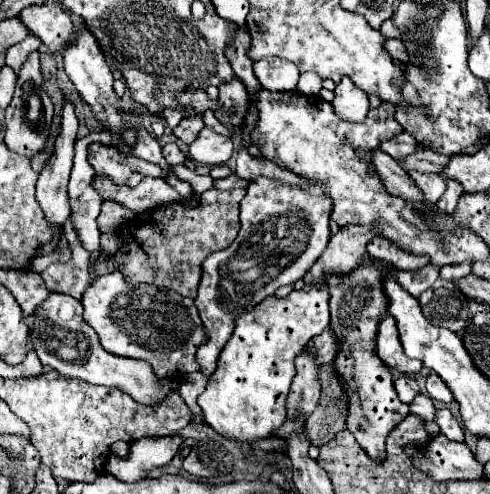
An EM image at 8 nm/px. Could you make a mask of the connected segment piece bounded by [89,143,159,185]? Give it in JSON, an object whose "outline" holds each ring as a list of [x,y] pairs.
{"outline":[[[101,143],[89,145],[89,163],[93,165],[97,175],[107,175],[115,185],[125,185],[133,173],[141,173],[149,177],[159,175],[157,165],[151,165],[151,163],[135,165],[137,159],[127,159],[125,155],[119,155],[113,147],[107,147]]]}

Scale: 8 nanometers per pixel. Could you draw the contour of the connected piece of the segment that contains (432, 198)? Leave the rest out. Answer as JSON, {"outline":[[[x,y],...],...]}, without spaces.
{"outline":[[[409,171],[409,177],[415,181],[415,185],[421,189],[421,193],[425,195],[429,205],[435,205],[445,189],[447,189],[447,181],[441,175],[433,175],[433,173],[419,173],[419,171]]]}

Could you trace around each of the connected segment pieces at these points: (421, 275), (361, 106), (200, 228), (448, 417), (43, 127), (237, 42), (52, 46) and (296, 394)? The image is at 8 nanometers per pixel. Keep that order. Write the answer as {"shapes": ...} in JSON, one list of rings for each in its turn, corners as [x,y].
{"shapes":[[[[431,265],[423,267],[419,271],[397,271],[397,281],[413,297],[419,297],[423,291],[431,289],[433,283],[437,281],[437,277],[439,277],[439,269],[431,267]]],[[[343,77],[341,83],[335,87],[335,99],[331,105],[335,109],[335,115],[349,123],[363,121],[369,111],[367,93],[361,91],[349,77]]],[[[209,189],[201,195],[201,203],[195,209],[171,203],[137,215],[129,223],[129,227],[119,233],[125,241],[121,251],[111,257],[101,255],[101,261],[95,265],[95,273],[105,275],[111,271],[121,271],[133,285],[153,283],[157,287],[167,287],[179,295],[195,299],[203,261],[211,253],[227,249],[237,237],[237,231],[241,227],[239,203],[243,197],[245,189]]],[[[443,407],[443,409],[437,409],[435,411],[435,419],[433,419],[437,425],[439,425],[439,429],[441,429],[441,433],[449,439],[449,441],[463,441],[463,429],[459,427],[459,423],[457,423],[457,419],[453,417],[453,413],[447,409],[447,407]]],[[[33,51],[27,57],[27,61],[23,63],[23,67],[19,69],[17,75],[19,77],[17,77],[15,95],[9,103],[9,107],[5,109],[5,143],[11,151],[31,157],[33,153],[43,149],[45,139],[49,137],[49,125],[53,119],[53,103],[41,89],[43,79],[39,73],[39,51]]],[[[241,27],[237,33],[235,33],[235,39],[227,51],[227,59],[235,71],[235,75],[243,81],[243,85],[247,87],[249,95],[255,95],[259,93],[261,89],[261,83],[255,79],[255,71],[253,71],[253,61],[249,59],[247,51],[251,49],[251,37],[249,37],[249,31],[247,27]]],[[[31,5],[21,11],[21,19],[31,33],[43,39],[51,53],[63,51],[75,39],[75,27],[69,13],[57,5]]],[[[303,349],[295,357],[295,367],[297,367],[297,375],[293,379],[287,399],[287,411],[289,411],[287,423],[283,423],[283,427],[277,431],[277,437],[287,437],[287,431],[295,427],[295,423],[291,423],[291,415],[295,415],[295,407],[299,407],[299,411],[303,411],[303,415],[309,417],[321,397],[321,379],[319,379],[319,365],[315,353]]]]}

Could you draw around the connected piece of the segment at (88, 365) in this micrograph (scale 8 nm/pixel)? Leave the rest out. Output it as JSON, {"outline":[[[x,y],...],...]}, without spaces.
{"outline":[[[53,293],[41,307],[37,307],[37,311],[31,315],[31,343],[45,367],[51,367],[61,375],[81,379],[93,385],[117,387],[139,403],[157,403],[159,399],[163,399],[163,395],[167,395],[167,391],[177,389],[175,379],[169,381],[155,377],[149,363],[139,359],[117,357],[105,351],[93,327],[87,325],[87,321],[83,319],[81,301],[73,299],[71,295]]]}

